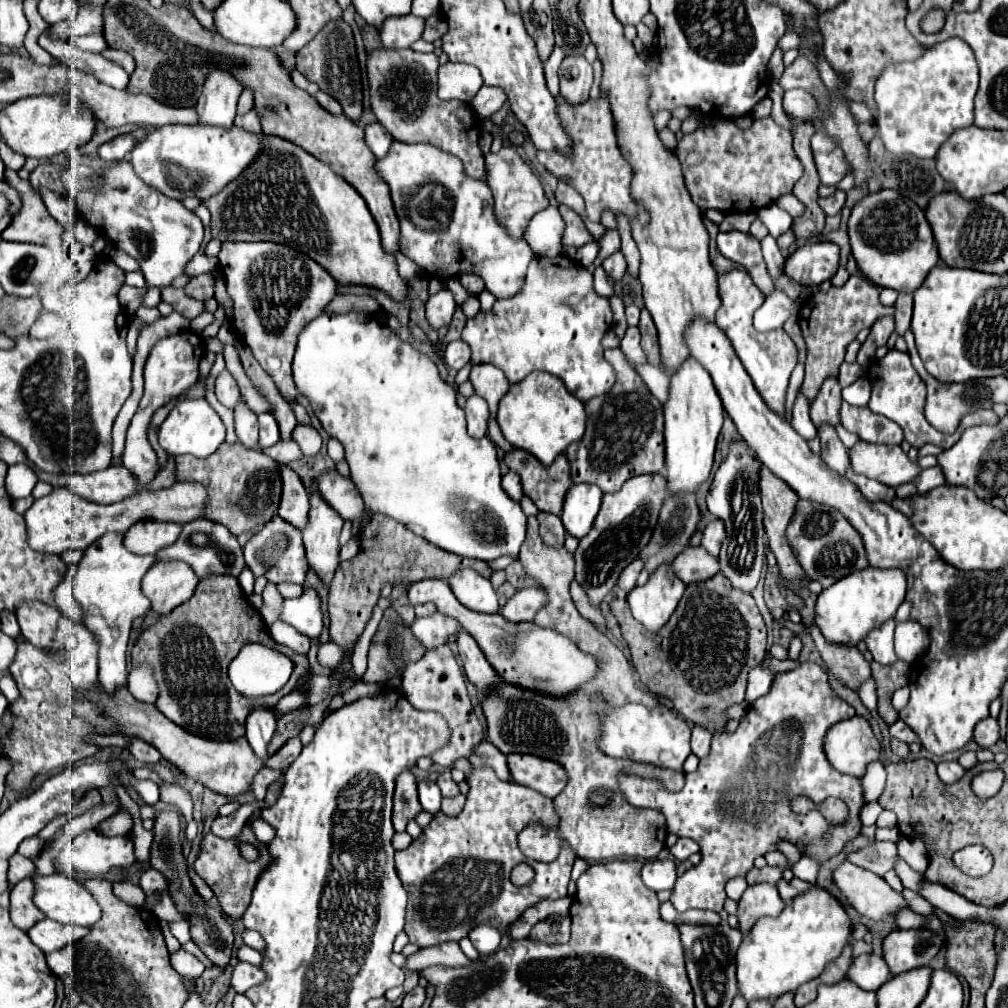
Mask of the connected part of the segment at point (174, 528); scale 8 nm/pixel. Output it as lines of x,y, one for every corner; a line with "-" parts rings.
138,521
134,527
130,527
124,535
126,549
132,553
156,553
162,547
172,545
182,527
178,523
162,523
162,521

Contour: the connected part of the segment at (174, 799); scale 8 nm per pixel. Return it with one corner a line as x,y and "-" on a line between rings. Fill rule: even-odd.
162,783
159,788
160,799
166,801
166,803
172,803
176,807
180,807
186,823
189,823
193,819
193,802
190,801
190,795
182,787
178,787
174,783
172,785

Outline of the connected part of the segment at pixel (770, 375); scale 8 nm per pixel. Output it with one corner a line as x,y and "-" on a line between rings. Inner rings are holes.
734,269
734,271
720,275
718,277
718,293
720,293
720,307
716,313
716,325
732,341
736,355
740,357
748,375
752,377
752,383
758,389
758,393
762,395
762,399
766,401
766,405
770,405
770,409
778,411
780,417
786,417
786,421
790,421
788,413
786,413
786,389
788,389
790,373
798,363
796,345
792,343
792,339
788,337
788,333
784,329
768,331
768,333
760,333
754,329
752,315
764,303
766,295
754,285
752,277
746,271

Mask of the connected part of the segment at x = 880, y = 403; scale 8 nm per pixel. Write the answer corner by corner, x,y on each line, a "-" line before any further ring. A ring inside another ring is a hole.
890,349
880,361
874,361
870,365
870,371
868,371
868,379
872,383
872,397
868,401
868,407
874,411
874,413
880,413
892,421
896,421
902,431
904,431
904,439
912,445
912,447
922,447
926,443
934,443
942,449
950,449
962,435
962,425
964,429
968,427
974,427
974,425
996,425
1000,419
994,411
990,409
978,409
966,417
962,417
960,421
960,427
956,433
952,435
944,435
944,433
938,433
924,417
922,409
924,409
924,403
926,403
926,385
922,385
922,379
918,377
918,373
914,371
912,363
910,363
910,357
908,353
902,353
902,351
896,351
896,349

